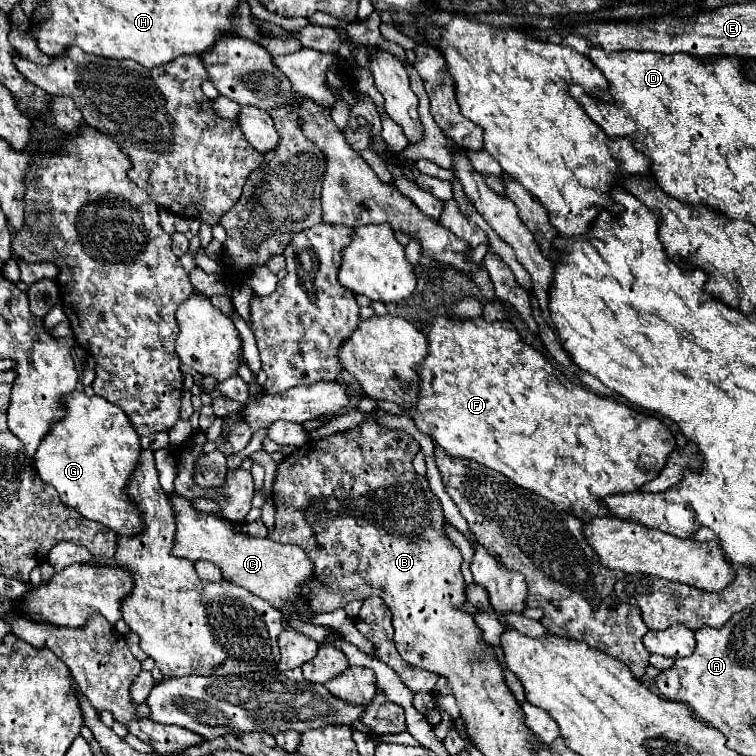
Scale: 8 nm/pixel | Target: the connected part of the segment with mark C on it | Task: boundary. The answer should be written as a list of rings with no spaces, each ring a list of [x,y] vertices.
[[[168,493],[174,519],[176,519],[176,539],[174,539],[174,555],[186,557],[190,561],[208,559],[222,567],[222,575],[226,581],[236,583],[254,595],[262,597],[270,605],[274,605],[278,611],[282,611],[284,619],[288,619],[290,609],[296,611],[294,599],[302,597],[298,587],[304,581],[312,579],[312,561],[300,547],[296,545],[282,545],[276,541],[270,541],[266,537],[252,537],[240,527],[244,523],[232,523],[224,517],[204,513],[194,509],[190,499],[184,499],[182,495]]]

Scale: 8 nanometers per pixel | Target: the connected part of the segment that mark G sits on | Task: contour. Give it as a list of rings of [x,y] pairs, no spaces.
[[[72,391],[72,395],[64,395],[64,407],[68,407],[68,415],[60,419],[60,423],[52,425],[52,431],[48,431],[48,435],[42,439],[40,447],[36,449],[34,467],[40,479],[52,485],[58,491],[62,503],[76,509],[82,517],[90,521],[98,521],[110,527],[118,535],[128,535],[128,537],[136,535],[140,531],[140,513],[128,501],[124,487],[142,449],[140,437],[132,429],[124,411],[120,411],[120,407],[108,403],[106,399],[100,399],[100,395],[88,397],[84,391]]]

